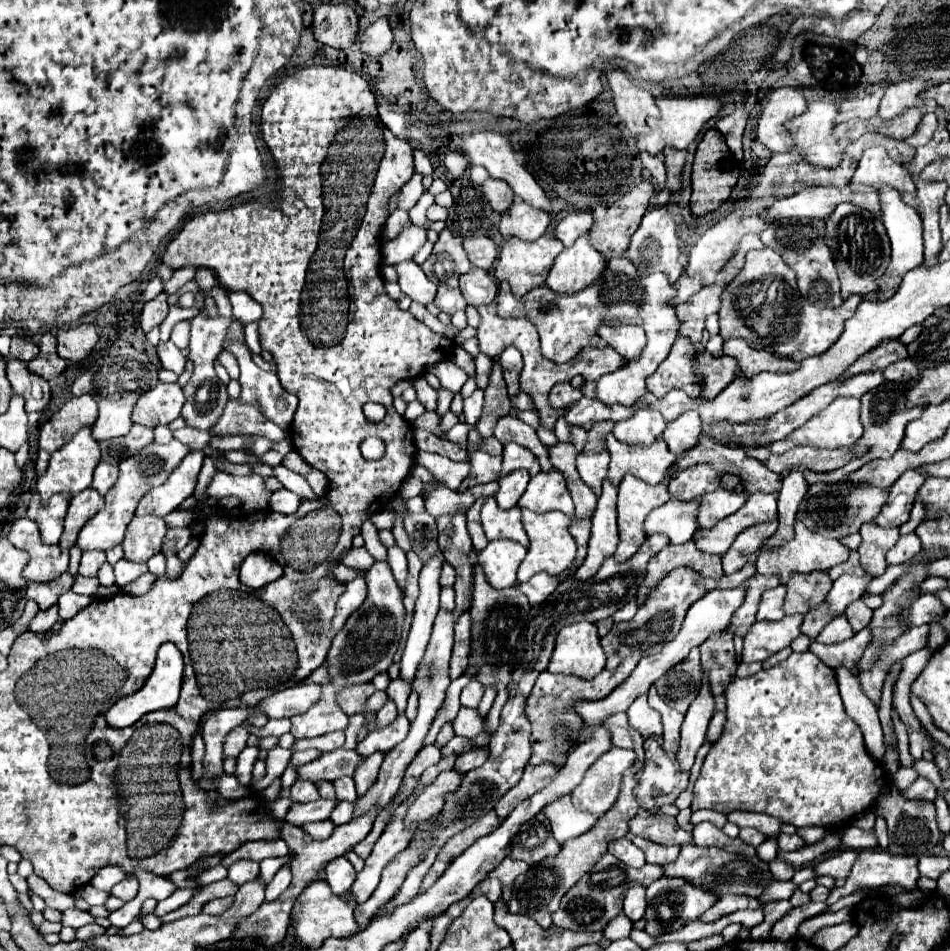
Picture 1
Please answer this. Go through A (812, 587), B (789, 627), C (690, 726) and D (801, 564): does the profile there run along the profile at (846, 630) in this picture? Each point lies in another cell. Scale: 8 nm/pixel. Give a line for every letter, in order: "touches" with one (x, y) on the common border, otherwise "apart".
A: apart
B: apart
C: apart
D: apart

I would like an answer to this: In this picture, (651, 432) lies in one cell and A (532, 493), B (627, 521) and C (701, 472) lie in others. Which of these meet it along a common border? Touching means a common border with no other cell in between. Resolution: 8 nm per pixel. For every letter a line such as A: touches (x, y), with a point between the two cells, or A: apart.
A: apart
B: apart
C: apart

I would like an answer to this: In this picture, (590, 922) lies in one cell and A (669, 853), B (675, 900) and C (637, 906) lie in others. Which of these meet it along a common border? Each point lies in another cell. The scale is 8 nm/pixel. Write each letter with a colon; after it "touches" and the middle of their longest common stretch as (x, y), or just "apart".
A: touches (655, 864)
B: touches (655, 880)
C: touches (627, 891)

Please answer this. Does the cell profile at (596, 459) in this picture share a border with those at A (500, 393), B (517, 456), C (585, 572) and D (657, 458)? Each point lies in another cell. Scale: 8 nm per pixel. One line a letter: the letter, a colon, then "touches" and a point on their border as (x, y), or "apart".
A: apart
B: apart
C: touches (601, 487)
D: touches (609, 455)

